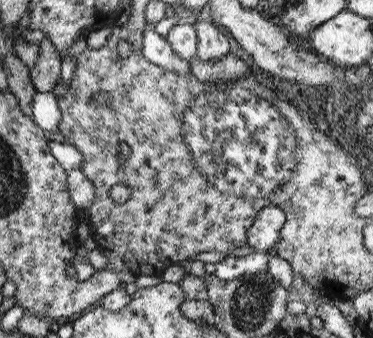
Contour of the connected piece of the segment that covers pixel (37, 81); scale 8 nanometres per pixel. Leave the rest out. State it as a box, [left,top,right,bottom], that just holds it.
[28,38,60,93]

